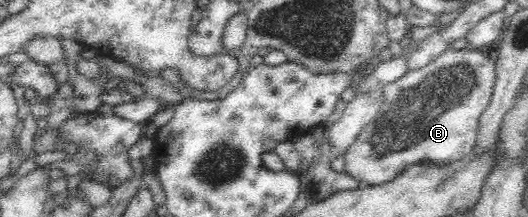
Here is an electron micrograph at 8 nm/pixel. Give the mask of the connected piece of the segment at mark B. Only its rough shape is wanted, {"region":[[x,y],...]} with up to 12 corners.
{"region":[[451,48],[383,88],[342,154],[362,186],[476,146],[495,66]]}

